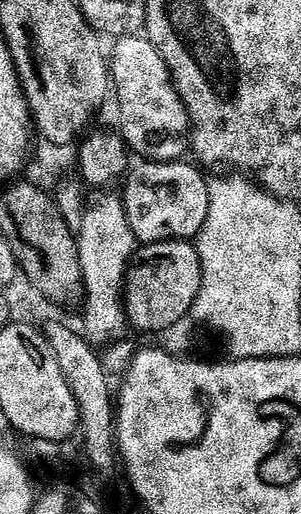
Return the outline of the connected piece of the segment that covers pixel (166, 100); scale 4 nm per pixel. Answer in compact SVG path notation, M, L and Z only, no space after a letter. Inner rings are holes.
M140 34L121 37L116 40L113 47L113 60L109 59L107 66L111 76L111 91L117 94L117 119L121 122L119 133L125 138L129 150L134 156L154 163L172 163L180 160L181 155L191 143L191 128L189 126L189 114L183 105L183 101L177 96L173 87L173 78L165 64L164 54L159 50L156 42L148 43L141 39Z

